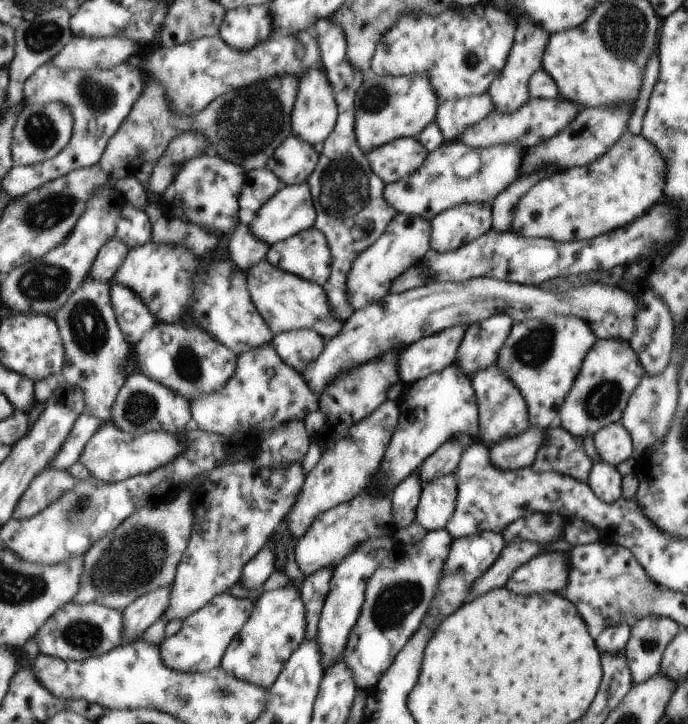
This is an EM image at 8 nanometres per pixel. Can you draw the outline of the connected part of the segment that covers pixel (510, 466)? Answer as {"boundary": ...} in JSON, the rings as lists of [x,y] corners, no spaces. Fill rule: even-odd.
{"boundary":[[[530,426],[522,435],[504,439],[489,447],[490,464],[500,471],[518,471],[519,469],[530,467],[531,463],[534,462],[534,456],[538,452],[539,445],[544,441],[544,436],[546,435],[544,430],[540,431]]]}

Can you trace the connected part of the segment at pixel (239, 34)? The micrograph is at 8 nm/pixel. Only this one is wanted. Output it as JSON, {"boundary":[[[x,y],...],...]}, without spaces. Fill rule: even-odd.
{"boundary":[[[266,3],[226,11],[217,35],[233,50],[249,51],[267,40],[270,31],[270,10]]]}

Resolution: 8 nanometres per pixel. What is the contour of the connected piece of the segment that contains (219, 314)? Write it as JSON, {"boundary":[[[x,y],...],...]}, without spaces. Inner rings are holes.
{"boundary":[[[145,243],[129,249],[116,272],[114,282],[131,289],[136,293],[154,314],[159,323],[174,323],[180,321],[187,313],[197,316],[196,323],[205,329],[212,337],[223,343],[228,349],[241,354],[252,348],[261,347],[271,342],[273,333],[267,328],[266,321],[259,316],[253,301],[250,299],[249,289],[246,287],[246,274],[241,273],[234,266],[228,252],[210,252],[207,257],[197,259],[186,249],[172,244]]]}

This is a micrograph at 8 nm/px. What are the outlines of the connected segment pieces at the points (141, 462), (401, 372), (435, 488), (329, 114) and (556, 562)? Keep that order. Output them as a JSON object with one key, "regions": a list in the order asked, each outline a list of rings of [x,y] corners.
{"regions":[[[[105,422],[87,443],[79,460],[94,478],[106,483],[116,483],[123,479],[144,475],[173,463],[174,458],[186,449],[179,433],[165,431],[149,431],[141,435],[132,435],[122,430],[113,422]]],[[[460,324],[413,342],[398,359],[398,375],[403,386],[409,386],[453,364],[466,328],[465,324]]],[[[453,473],[429,481],[423,485],[418,496],[414,520],[422,525],[426,532],[445,528],[450,516],[454,514],[457,494],[458,484]]],[[[309,69],[298,81],[297,98],[290,112],[290,129],[295,137],[307,141],[310,145],[323,142],[337,125],[337,102],[334,100],[333,89],[326,75],[319,69]]],[[[563,551],[539,553],[513,571],[505,588],[515,594],[560,594],[568,583],[568,556]]]]}

